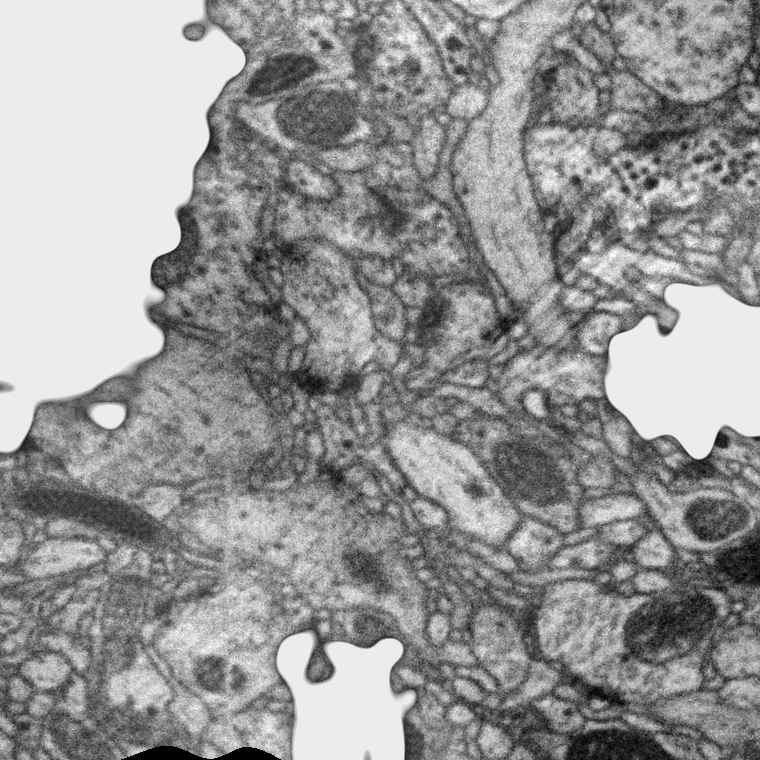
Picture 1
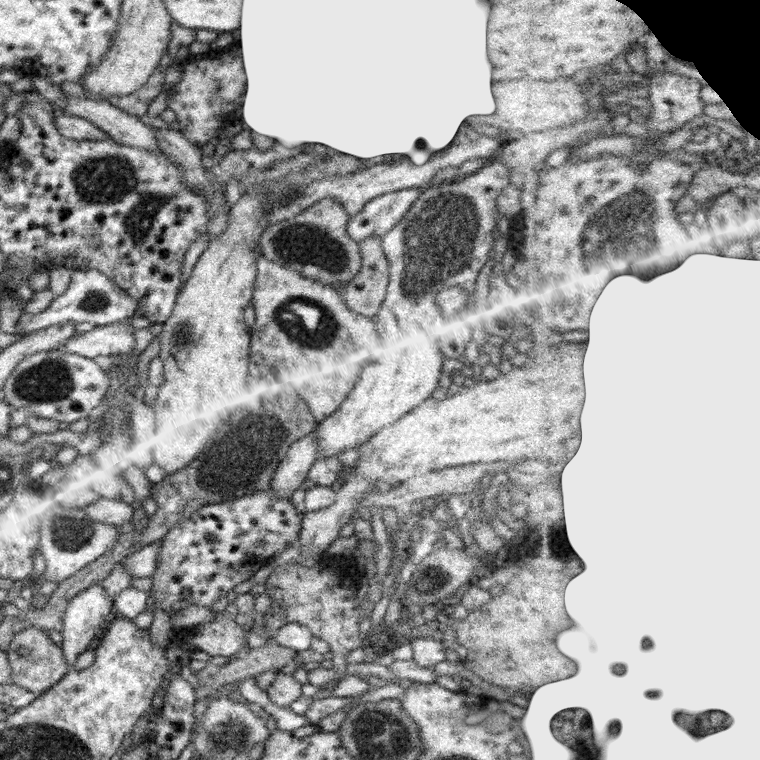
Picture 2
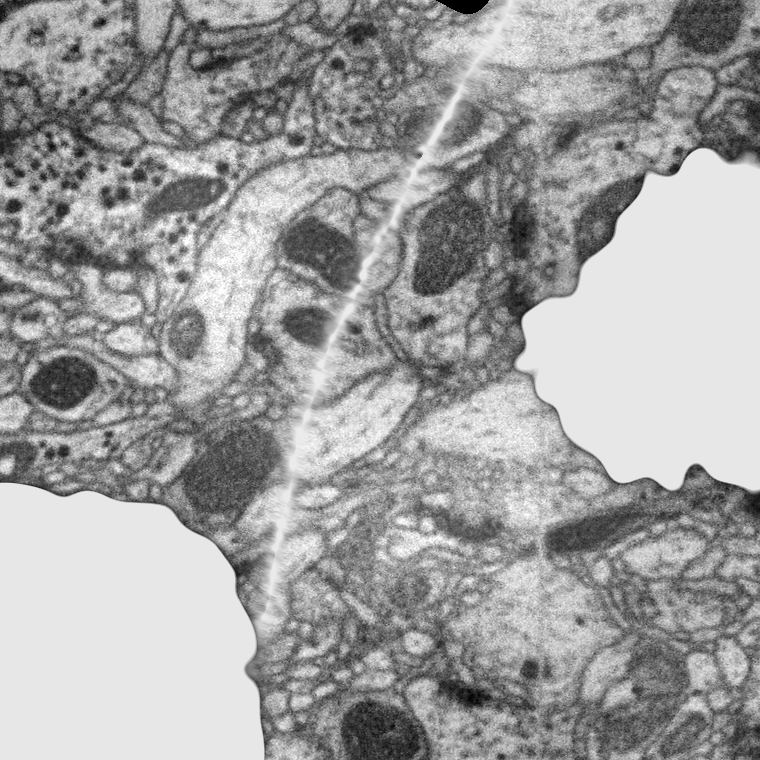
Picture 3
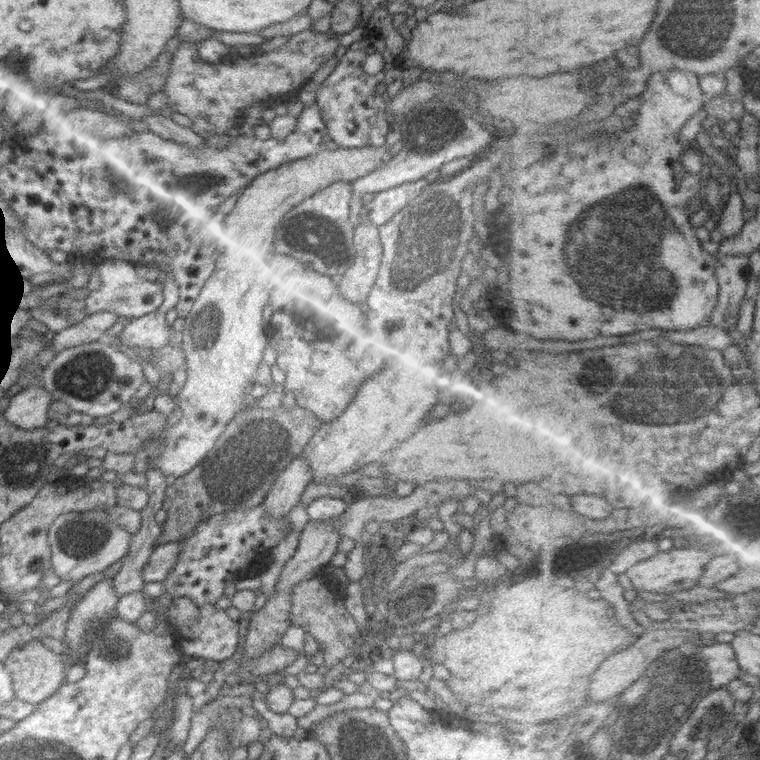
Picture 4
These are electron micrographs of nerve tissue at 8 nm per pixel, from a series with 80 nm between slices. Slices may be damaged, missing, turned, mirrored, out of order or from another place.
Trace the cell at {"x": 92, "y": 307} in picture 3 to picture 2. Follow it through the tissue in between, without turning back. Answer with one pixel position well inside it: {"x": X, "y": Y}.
{"x": 91, "y": 298}

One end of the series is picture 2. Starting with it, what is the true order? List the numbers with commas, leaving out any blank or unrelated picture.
2, 4, 3, 1

